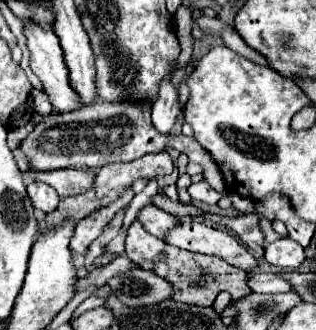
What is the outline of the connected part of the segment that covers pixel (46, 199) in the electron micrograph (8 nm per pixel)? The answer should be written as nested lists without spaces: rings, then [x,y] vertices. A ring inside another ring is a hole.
[[[30,182],[26,188],[28,188],[28,196],[36,210],[42,210],[46,214],[56,210],[60,198],[54,188],[48,188],[48,184],[44,184],[44,182]]]

